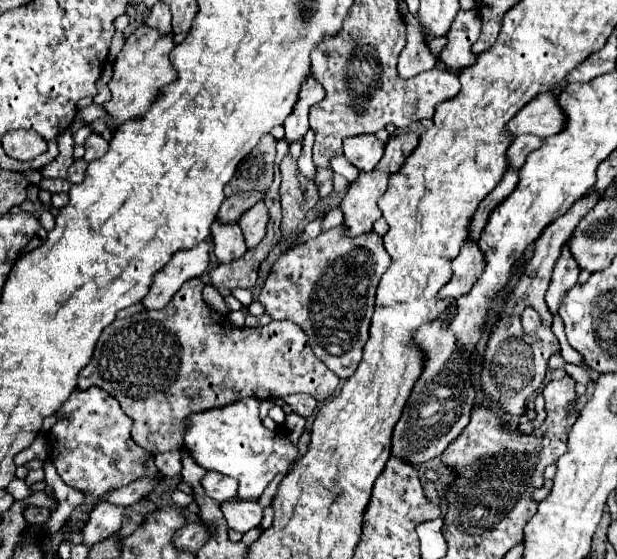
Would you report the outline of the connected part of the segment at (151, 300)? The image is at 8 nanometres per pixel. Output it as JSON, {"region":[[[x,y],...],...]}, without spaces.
{"region":[[[199,243],[191,251],[177,251],[173,259],[155,275],[151,291],[145,295],[143,305],[147,309],[163,309],[171,297],[191,277],[201,277],[209,265],[209,243]]]}

